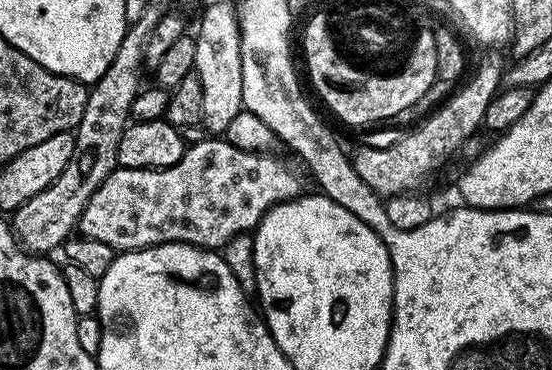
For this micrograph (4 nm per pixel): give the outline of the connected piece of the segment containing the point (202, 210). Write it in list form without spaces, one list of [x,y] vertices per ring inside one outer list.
[[[208,136],[205,139],[205,142],[196,142],[193,146],[191,143],[185,149],[182,160],[178,160],[178,164],[167,166],[165,170],[125,170],[123,168],[113,170],[110,176],[106,176],[104,183],[96,189],[94,196],[90,196],[78,223],[79,233],[90,240],[102,240],[102,244],[110,244],[110,248],[117,252],[144,250],[148,246],[157,246],[163,242],[185,242],[191,246],[201,246],[203,250],[219,251],[230,240],[234,240],[234,236],[255,231],[256,225],[263,220],[264,213],[277,206],[279,202],[289,202],[291,198],[300,197],[302,193],[300,174],[286,159],[275,158],[275,153],[272,152],[244,151],[220,136]]]

